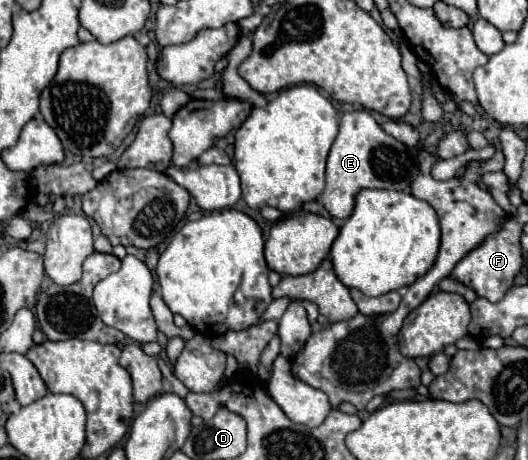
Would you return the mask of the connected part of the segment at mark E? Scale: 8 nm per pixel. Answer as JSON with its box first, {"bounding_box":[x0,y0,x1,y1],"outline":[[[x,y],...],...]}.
{"bounding_box":[321,111,419,219],"outline":[[[351,111],[341,117],[339,135],[335,137],[329,151],[325,170],[326,187],[321,201],[331,217],[347,219],[353,211],[355,195],[363,187],[409,191],[409,185],[413,183],[417,173],[419,165],[413,153],[403,143],[387,135],[369,111]]]}

